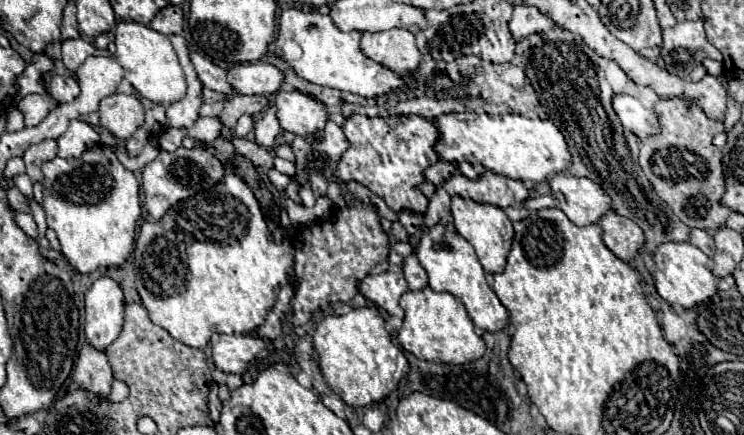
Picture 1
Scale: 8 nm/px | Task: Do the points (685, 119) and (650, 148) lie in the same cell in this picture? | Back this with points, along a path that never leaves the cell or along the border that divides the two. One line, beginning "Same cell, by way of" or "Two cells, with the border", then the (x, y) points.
Same cell, by way of (665, 131)

